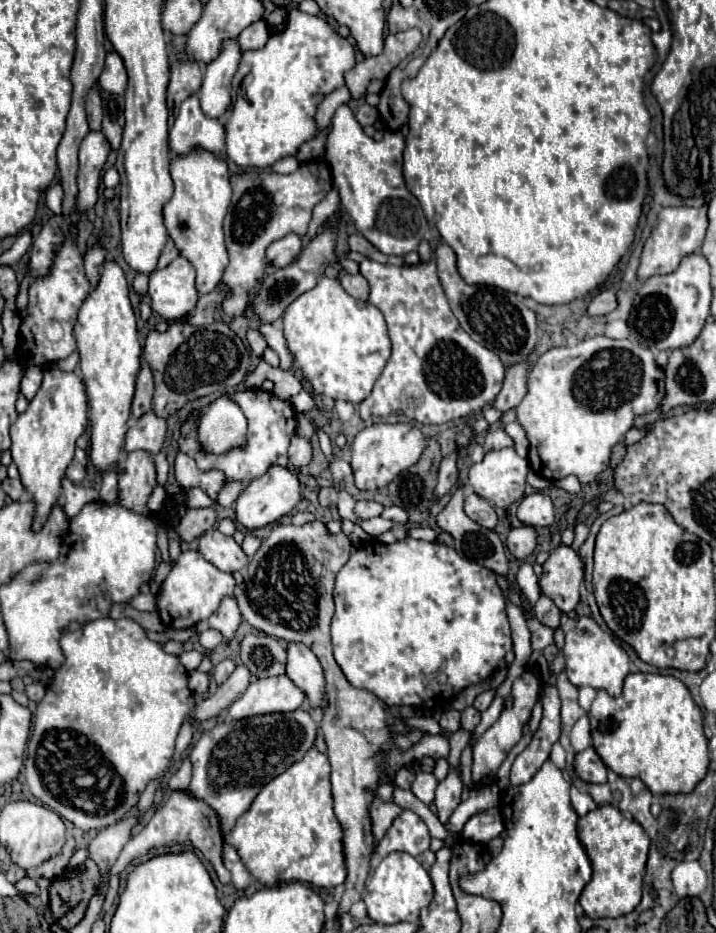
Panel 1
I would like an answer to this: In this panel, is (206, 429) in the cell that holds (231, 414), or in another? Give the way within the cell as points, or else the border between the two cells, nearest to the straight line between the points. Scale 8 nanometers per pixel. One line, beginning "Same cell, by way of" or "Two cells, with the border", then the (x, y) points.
Same cell, by way of (217, 415)

